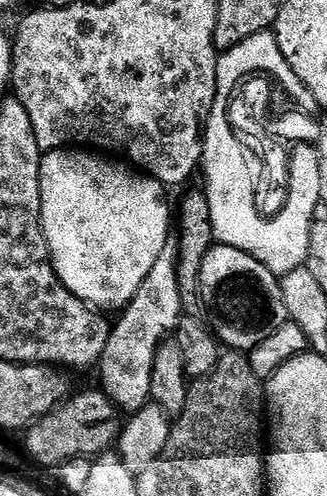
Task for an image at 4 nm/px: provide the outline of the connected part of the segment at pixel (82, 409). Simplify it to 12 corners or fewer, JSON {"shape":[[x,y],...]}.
{"shape":[[100,389],[66,399],[24,432],[57,469],[104,455],[122,412]]}

